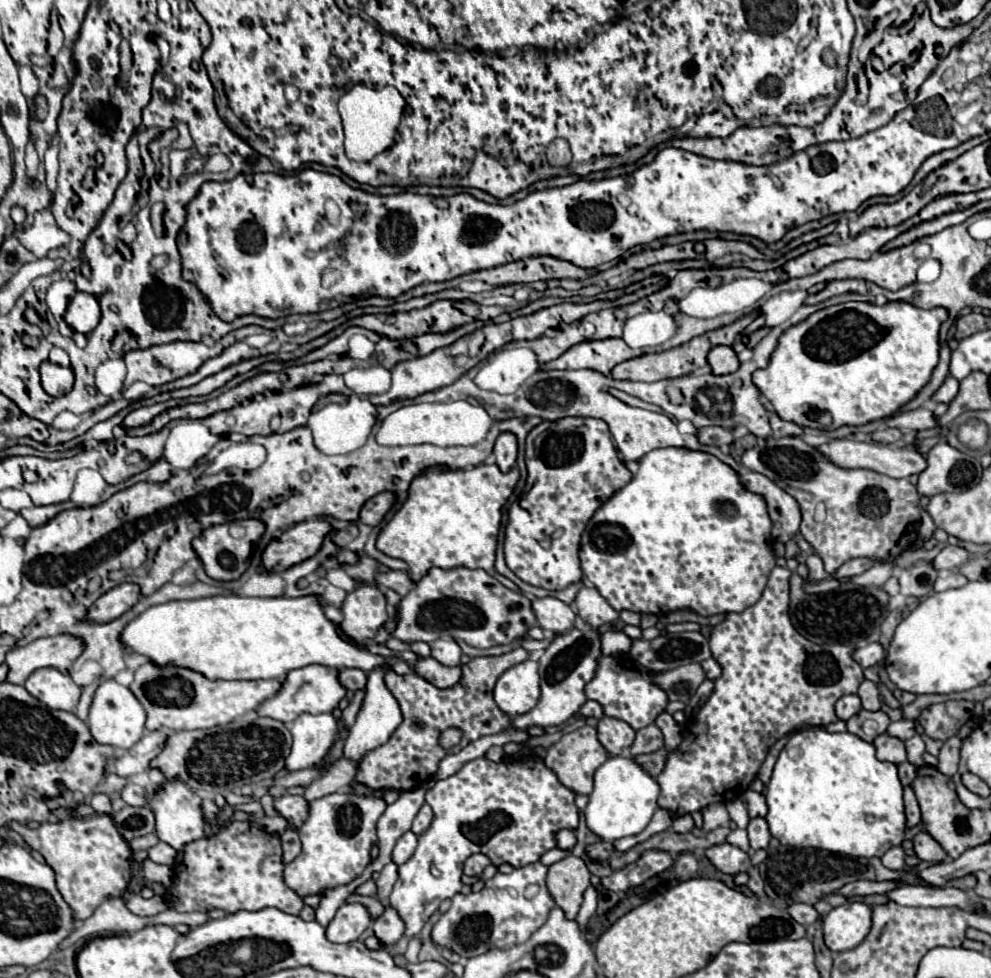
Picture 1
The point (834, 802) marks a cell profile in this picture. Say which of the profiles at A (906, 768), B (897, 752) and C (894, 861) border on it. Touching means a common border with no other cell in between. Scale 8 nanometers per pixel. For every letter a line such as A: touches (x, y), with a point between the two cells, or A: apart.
A: touches (898, 776)
B: touches (879, 759)
C: touches (889, 848)

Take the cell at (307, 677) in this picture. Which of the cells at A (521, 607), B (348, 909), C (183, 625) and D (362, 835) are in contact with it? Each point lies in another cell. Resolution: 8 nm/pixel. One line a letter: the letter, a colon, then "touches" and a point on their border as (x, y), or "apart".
A: apart
B: apart
C: touches (311, 664)
D: apart

